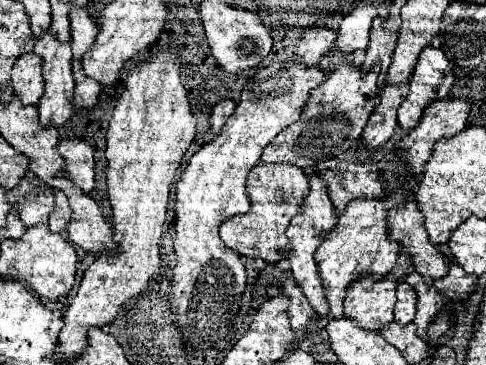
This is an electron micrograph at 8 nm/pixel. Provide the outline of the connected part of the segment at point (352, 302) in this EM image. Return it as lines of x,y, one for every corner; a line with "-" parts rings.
364,277
348,287
344,299
344,315
352,319
360,329
378,333
386,323
394,321
396,283
388,279
372,281

